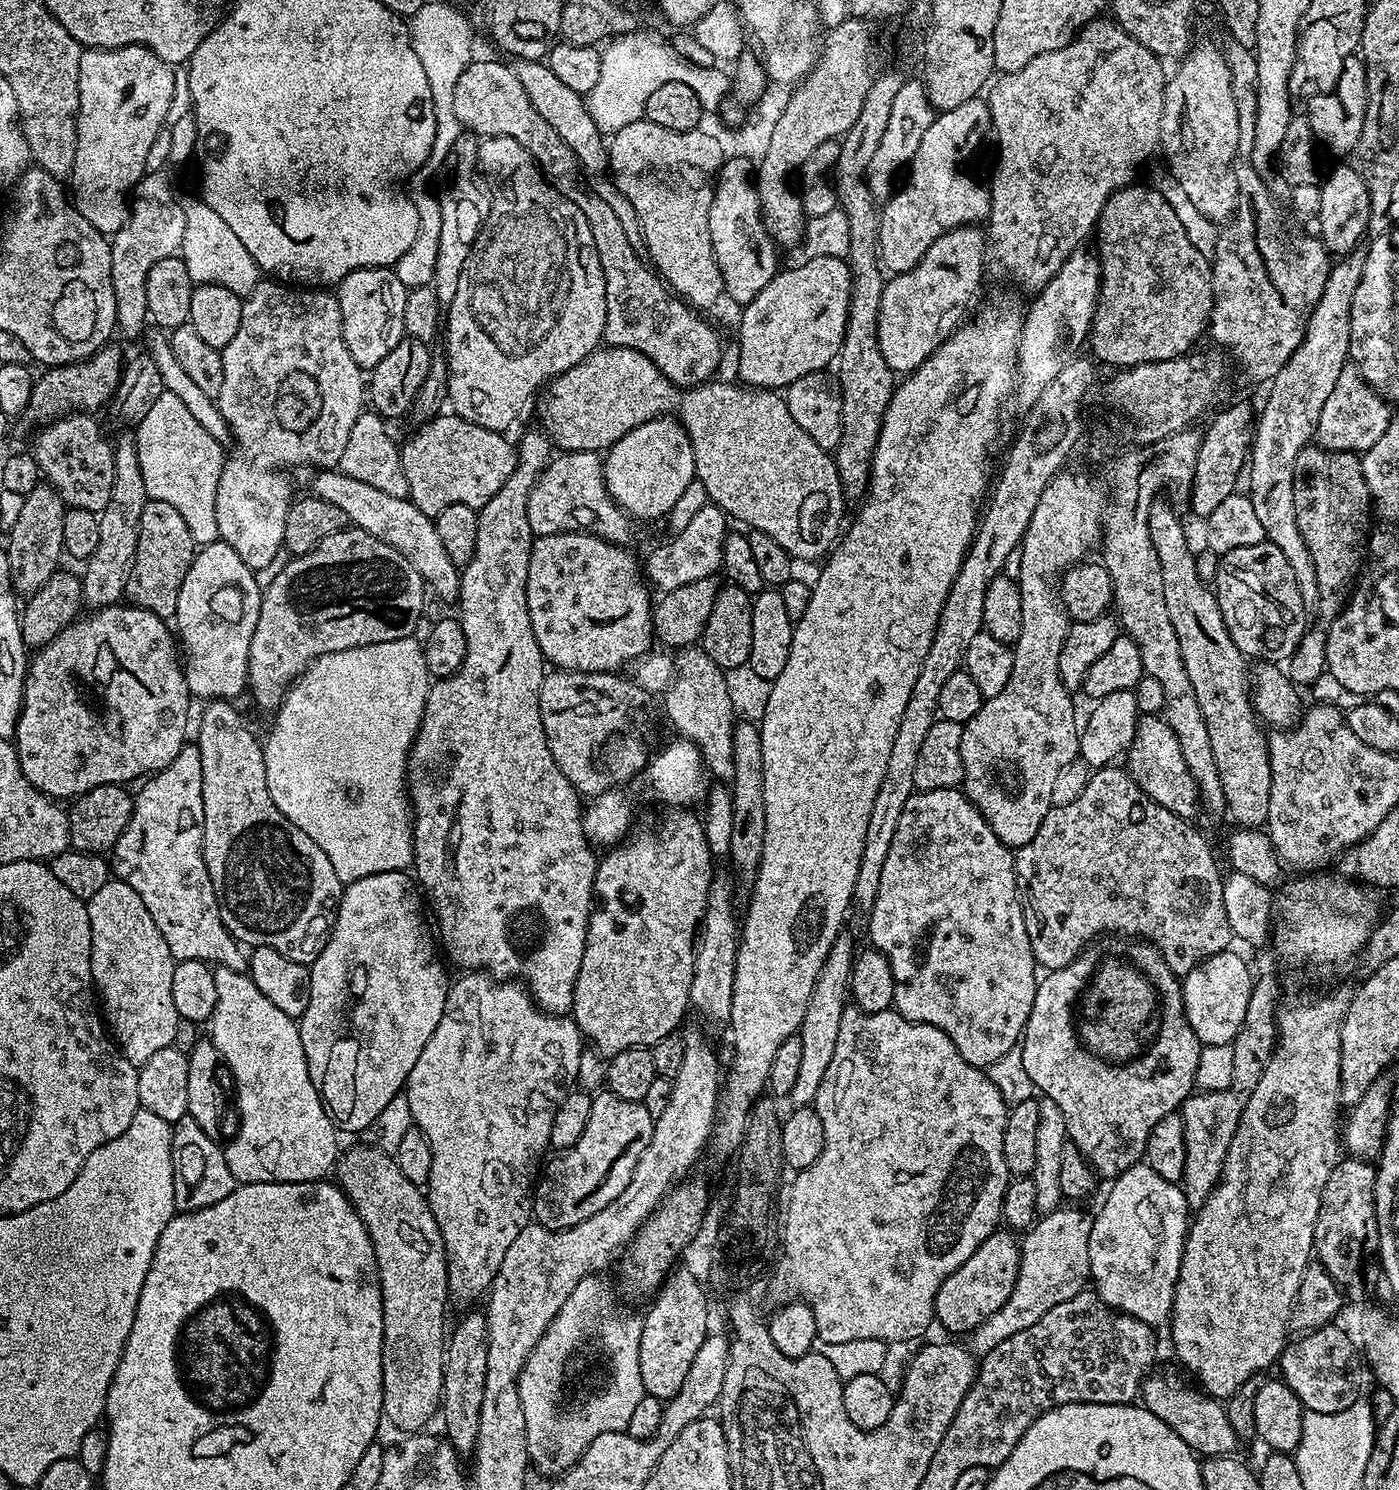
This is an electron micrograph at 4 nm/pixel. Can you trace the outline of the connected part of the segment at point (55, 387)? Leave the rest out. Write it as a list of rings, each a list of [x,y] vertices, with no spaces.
[[[105,346],[99,348],[95,354],[88,356],[85,360],[79,360],[73,364],[58,364],[49,367],[47,370],[35,377],[32,393],[30,394],[30,402],[28,408],[24,411],[23,419],[29,420],[35,426],[43,426],[53,420],[58,420],[62,416],[69,415],[77,410],[96,410],[92,408],[100,408],[104,403],[111,401],[116,395],[116,387],[120,385],[120,375],[124,372],[126,356],[123,356],[118,349],[113,346]]]

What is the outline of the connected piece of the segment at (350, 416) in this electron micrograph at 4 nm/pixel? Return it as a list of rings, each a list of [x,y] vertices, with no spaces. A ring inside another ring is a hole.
[[[272,278],[261,279],[254,290],[243,297],[242,322],[238,326],[238,334],[230,341],[220,354],[222,358],[222,386],[218,393],[218,405],[223,418],[229,424],[231,439],[234,447],[224,462],[224,473],[218,484],[218,498],[216,499],[216,529],[220,532],[220,539],[227,542],[246,562],[246,566],[259,570],[276,564],[276,555],[284,548],[286,534],[286,514],[290,514],[290,506],[294,499],[292,484],[283,468],[300,468],[303,464],[313,464],[316,470],[335,469],[342,458],[342,450],[346,450],[346,441],[350,438],[350,430],[354,430],[354,422],[358,422],[360,413],[366,408],[366,376],[356,365],[354,358],[350,358],[350,350],[346,350],[346,342],[342,334],[342,310],[340,301],[328,290],[305,290],[300,286],[289,286],[284,282],[277,282]]]

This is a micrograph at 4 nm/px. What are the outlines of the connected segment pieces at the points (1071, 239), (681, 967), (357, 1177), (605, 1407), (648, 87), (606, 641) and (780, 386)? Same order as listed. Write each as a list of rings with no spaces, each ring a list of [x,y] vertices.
[[[1097,18],[1090,21],[1085,28],[1077,32],[1076,37],[1066,46],[1062,46],[1058,50],[1050,50],[1046,54],[1038,54],[1038,58],[1034,58],[1030,62],[1026,62],[1026,66],[1022,66],[1022,70],[1014,70],[1013,72],[1005,72],[997,75],[991,81],[990,87],[986,92],[988,109],[992,115],[991,131],[996,132],[996,148],[1000,151],[1000,157],[996,160],[996,169],[992,172],[992,184],[990,183],[990,195],[992,197],[992,205],[986,217],[986,260],[990,265],[990,272],[996,276],[1005,276],[1008,280],[1013,280],[1016,284],[1021,284],[1029,294],[1035,294],[1041,288],[1046,286],[1046,282],[1050,282],[1050,278],[1054,278],[1054,274],[1058,274],[1058,270],[1062,270],[1062,262],[1066,262],[1066,258],[1070,258],[1070,254],[1075,248],[1081,247],[1085,243],[1084,239],[1093,235],[1094,229],[1100,223],[1100,215],[1106,206],[1106,202],[1114,195],[1118,189],[1127,188],[1129,184],[1137,179],[1136,171],[1139,170],[1140,164],[1144,164],[1152,156],[1152,151],[1155,153],[1160,146],[1160,131],[1162,130],[1162,114],[1164,113],[1164,85],[1166,83],[1166,75],[1164,76],[1164,68],[1161,57],[1155,56],[1150,50],[1146,50],[1146,46],[1142,46],[1142,42],[1138,42],[1134,38],[1130,38],[1130,34],[1126,34],[1126,30],[1122,30],[1120,25],[1111,18]]]
[[[668,810],[657,824],[649,828],[640,828],[627,838],[615,845],[596,866],[596,882],[594,885],[594,907],[592,916],[588,920],[588,933],[586,934],[586,950],[582,958],[582,966],[578,970],[578,978],[574,982],[574,998],[570,1009],[571,1019],[575,1020],[580,1028],[581,1037],[595,1051],[605,1058],[614,1054],[622,1054],[622,1050],[631,1048],[647,1048],[677,1031],[685,1023],[684,1015],[690,1012],[690,982],[694,978],[694,962],[698,947],[698,933],[700,922],[704,918],[704,911],[708,905],[708,891],[714,882],[712,876],[712,863],[714,857],[704,833],[704,821],[692,810]]]
[[[360,1142],[357,1148],[352,1148],[348,1153],[339,1157],[334,1169],[335,1183],[340,1185],[341,1190],[346,1194],[346,1198],[354,1206],[358,1218],[368,1231],[370,1242],[374,1246],[374,1258],[380,1271],[380,1289],[382,1290],[382,1318],[384,1319],[384,1333],[382,1334],[382,1386],[384,1387],[384,1416],[396,1428],[401,1428],[401,1433],[412,1434],[423,1424],[428,1424],[440,1411],[440,1395],[444,1385],[444,1353],[446,1351],[446,1328],[444,1332],[444,1311],[448,1308],[450,1293],[448,1290],[448,1259],[444,1253],[444,1239],[440,1233],[438,1222],[434,1222],[434,1214],[428,1205],[428,1197],[422,1191],[421,1185],[410,1182],[402,1170],[398,1170],[395,1159],[389,1153],[382,1151],[379,1146],[369,1146],[367,1143]]]
[[[593,1274],[574,1286],[574,1294],[562,1302],[562,1310],[558,1310],[554,1322],[550,1322],[538,1346],[534,1346],[530,1358],[526,1358],[516,1383],[518,1398],[522,1398],[522,1410],[526,1414],[528,1459],[531,1467],[540,1472],[563,1474],[598,1434],[625,1431],[630,1413],[646,1395],[642,1370],[638,1370],[638,1346],[642,1342],[644,1325],[641,1313],[619,1304],[611,1286],[600,1279],[604,1278]]]
[[[640,31],[624,32],[621,36],[611,37],[603,45],[600,54],[602,74],[598,74],[594,90],[586,96],[588,110],[598,130],[603,134],[618,134],[622,126],[644,119],[650,94],[666,86],[666,82],[683,82],[690,86],[690,90],[698,94],[698,102],[702,102],[705,113],[715,113],[730,92],[730,76],[723,72],[723,67],[695,65],[689,58],[678,54],[674,44],[667,39],[664,41],[658,33]]]
[[[559,532],[549,536],[536,536],[530,550],[530,570],[528,571],[528,585],[526,586],[526,602],[530,614],[530,626],[534,630],[534,638],[542,650],[545,661],[560,670],[570,672],[616,672],[623,664],[633,662],[649,655],[654,648],[654,629],[652,626],[652,609],[654,596],[650,591],[649,581],[642,571],[642,564],[628,553],[629,549],[623,544],[611,544],[602,537],[587,532]]]
[[[810,257],[803,261],[797,268],[788,268],[777,271],[774,278],[770,278],[770,282],[766,282],[766,286],[762,286],[762,290],[758,290],[758,294],[750,303],[743,305],[743,312],[738,323],[740,330],[740,376],[747,387],[750,388],[766,388],[769,390],[784,390],[789,384],[798,382],[798,378],[802,378],[811,372],[825,371],[829,366],[828,363],[835,361],[840,354],[840,348],[844,344],[844,335],[846,334],[846,322],[848,321],[848,311],[850,310],[850,294],[852,293],[852,271],[848,269],[847,259],[838,257]]]

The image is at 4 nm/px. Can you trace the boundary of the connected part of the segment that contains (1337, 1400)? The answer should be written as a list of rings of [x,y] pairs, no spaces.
[[[1331,1323],[1325,1328],[1297,1335],[1296,1341],[1293,1339],[1285,1343],[1284,1351],[1280,1354],[1279,1375],[1310,1412],[1318,1414],[1341,1412],[1362,1396],[1360,1383],[1364,1380],[1364,1372],[1360,1369],[1361,1353],[1353,1337],[1351,1340],[1342,1329],[1336,1327],[1335,1323]]]

